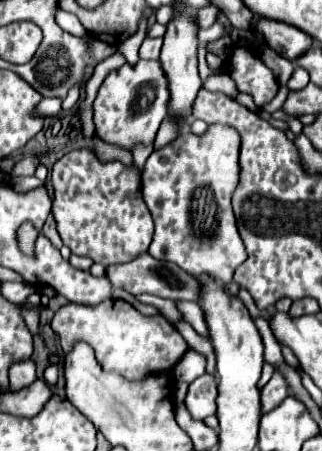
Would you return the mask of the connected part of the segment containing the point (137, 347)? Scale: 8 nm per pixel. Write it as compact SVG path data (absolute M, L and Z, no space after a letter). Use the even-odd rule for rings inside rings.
M108 299L92 307L68 303L56 311L52 329L60 335L62 349L70 349L74 341L86 341L96 351L96 361L104 369L120 373L128 381L138 381L146 373L160 373L188 351L184 337L164 317L146 317L122 299Z

